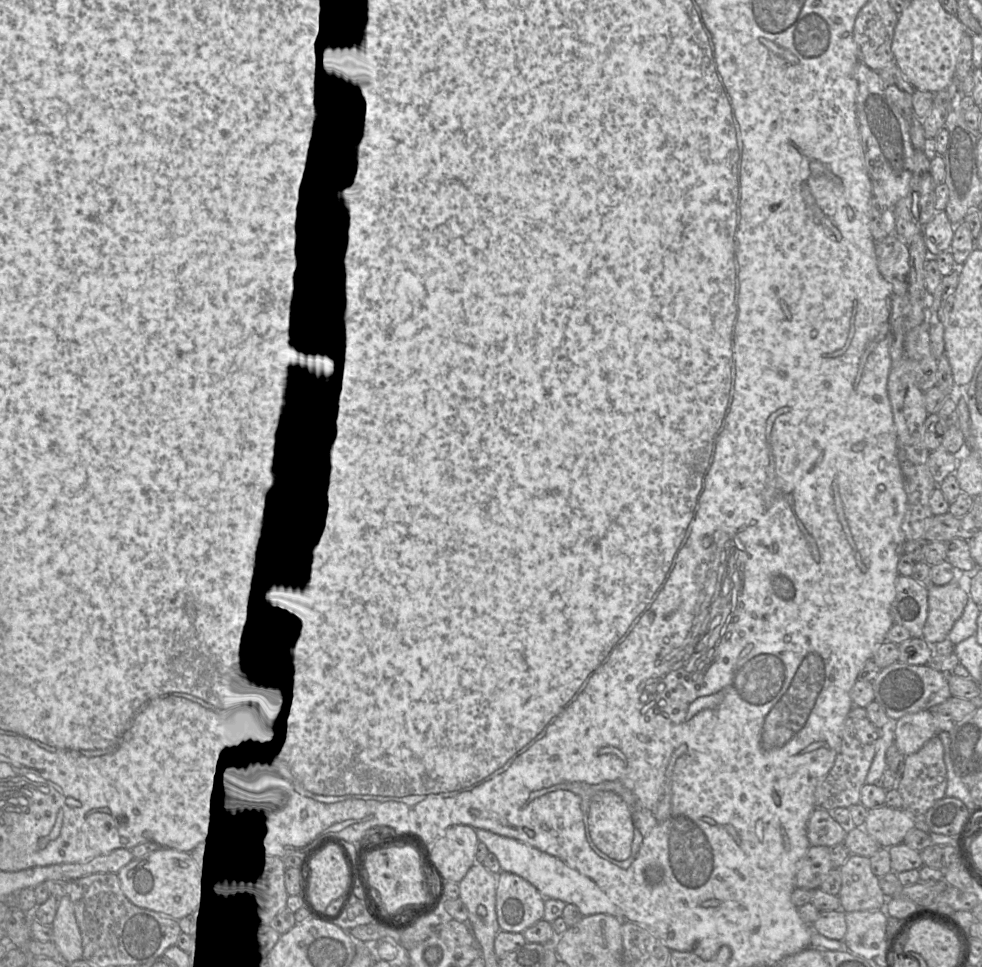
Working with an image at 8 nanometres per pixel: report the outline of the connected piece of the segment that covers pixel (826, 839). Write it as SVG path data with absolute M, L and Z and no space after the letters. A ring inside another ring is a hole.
M815 808L809 816L806 835L810 846L833 847L844 841L848 828L835 821L827 810Z

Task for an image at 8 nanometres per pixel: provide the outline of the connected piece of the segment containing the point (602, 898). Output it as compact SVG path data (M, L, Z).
M476 829L478 840L484 843L493 853L501 867L501 871L516 874L537 888L544 898L559 899L566 904L576 905L584 916L608 914L625 921L622 911L607 894L589 877L570 868L562 860L542 852L517 839L497 834L489 829Z

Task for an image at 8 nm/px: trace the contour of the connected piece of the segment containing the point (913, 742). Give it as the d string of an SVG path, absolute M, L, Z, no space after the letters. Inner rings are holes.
M922 710L898 719L894 735L899 752L908 756L919 751L927 741L938 735L938 731L930 710Z

